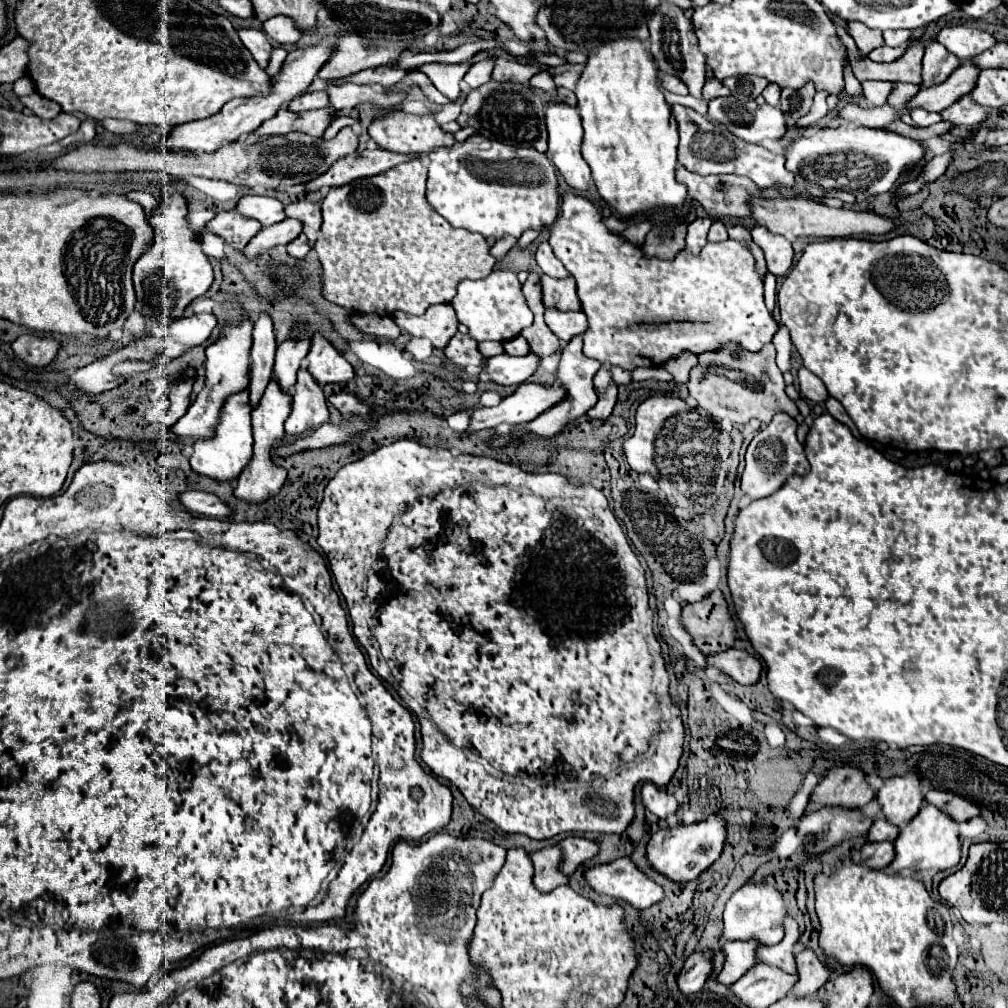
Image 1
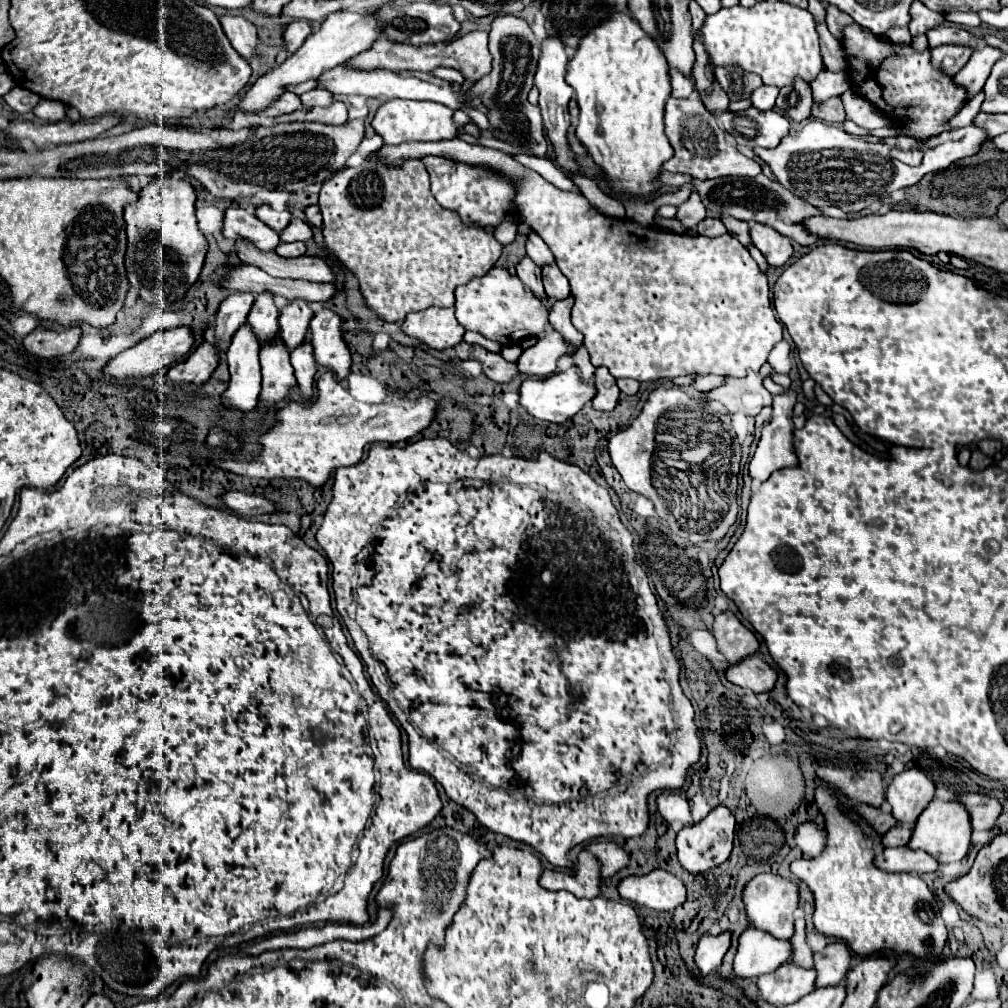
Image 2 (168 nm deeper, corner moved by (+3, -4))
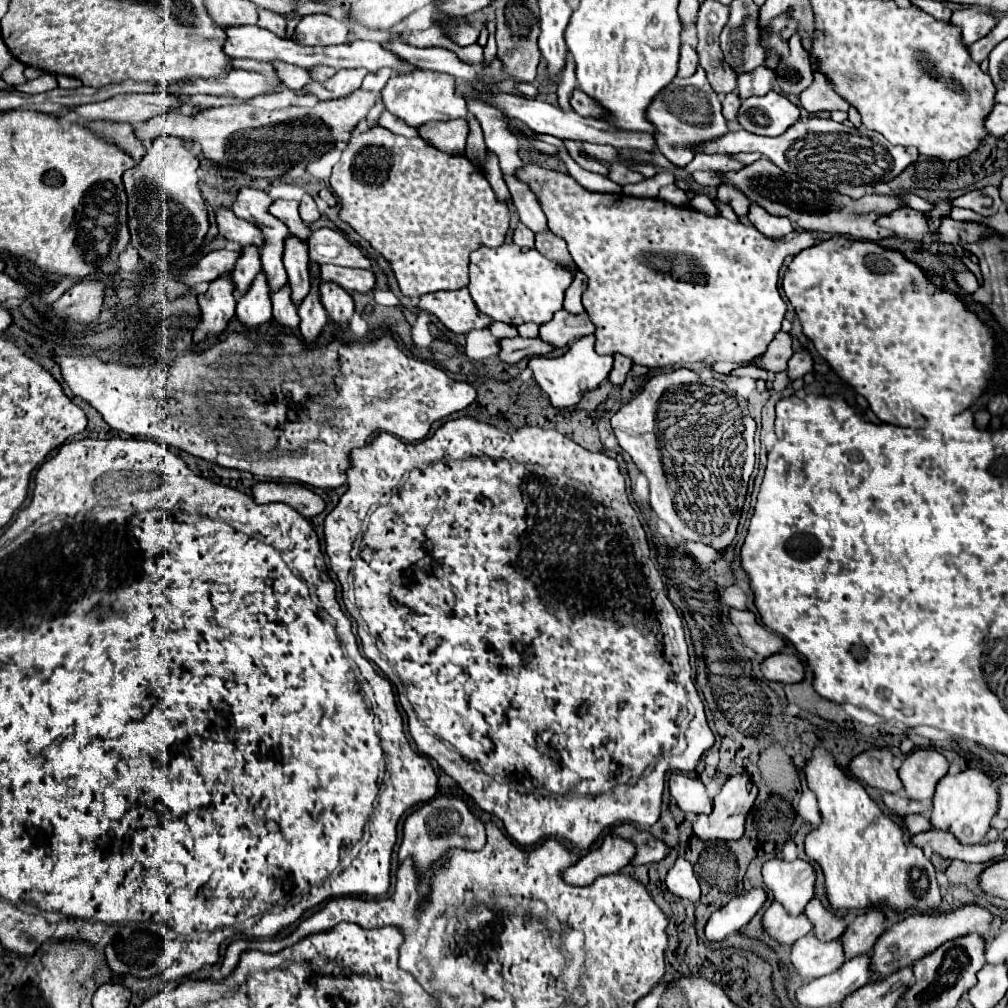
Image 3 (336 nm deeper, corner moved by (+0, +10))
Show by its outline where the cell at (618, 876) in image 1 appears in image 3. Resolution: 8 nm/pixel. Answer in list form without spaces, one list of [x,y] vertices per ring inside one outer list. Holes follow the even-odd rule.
[[[677,858],[675,866],[669,870],[667,878],[667,888],[679,896],[679,898],[687,898],[691,902],[697,902],[699,900],[699,894],[701,894],[701,888],[699,888],[699,880],[693,872],[693,866],[685,860],[685,858]]]

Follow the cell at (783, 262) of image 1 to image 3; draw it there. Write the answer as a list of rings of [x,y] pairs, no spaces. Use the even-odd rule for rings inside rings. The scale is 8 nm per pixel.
[[[751,202],[747,218],[759,232],[763,232],[765,236],[771,236],[771,238],[781,238],[781,236],[793,232],[793,226],[791,226],[789,218],[773,216],[763,206],[759,206],[755,202]]]

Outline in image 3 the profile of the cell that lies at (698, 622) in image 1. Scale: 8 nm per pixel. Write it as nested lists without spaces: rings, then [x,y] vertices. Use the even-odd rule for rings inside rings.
[[[731,610],[731,622],[737,626],[741,642],[749,648],[753,648],[759,656],[769,658],[769,654],[779,654],[785,646],[785,640],[775,634],[773,630],[761,626],[757,622],[757,616],[753,612],[741,612],[741,610]]]

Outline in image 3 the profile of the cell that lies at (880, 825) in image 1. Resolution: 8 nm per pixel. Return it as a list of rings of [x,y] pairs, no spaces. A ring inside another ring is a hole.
[[[911,814],[911,816],[905,816],[905,826],[911,834],[921,834],[921,832],[927,832],[931,830],[931,822],[927,816],[923,814]]]

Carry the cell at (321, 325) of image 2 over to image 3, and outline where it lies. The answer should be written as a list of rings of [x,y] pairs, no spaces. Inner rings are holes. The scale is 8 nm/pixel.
[[[323,282],[321,284],[321,302],[333,322],[337,322],[343,328],[349,324],[349,318],[353,314],[353,300],[347,290],[343,290],[335,282]]]

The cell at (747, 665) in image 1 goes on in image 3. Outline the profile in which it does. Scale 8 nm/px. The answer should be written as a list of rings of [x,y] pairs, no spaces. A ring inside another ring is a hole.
[[[777,654],[765,658],[761,670],[767,680],[775,680],[781,684],[797,684],[805,678],[805,666],[797,656],[789,654]]]

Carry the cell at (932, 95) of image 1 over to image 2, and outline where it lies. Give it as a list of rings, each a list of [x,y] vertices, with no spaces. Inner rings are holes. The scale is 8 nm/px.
[[[982,46],[978,52],[974,52],[970,56],[970,60],[964,64],[964,68],[954,76],[954,82],[966,90],[966,100],[974,98],[982,90],[982,86],[990,74],[990,68],[1000,58],[1002,58],[1002,52],[992,46]]]

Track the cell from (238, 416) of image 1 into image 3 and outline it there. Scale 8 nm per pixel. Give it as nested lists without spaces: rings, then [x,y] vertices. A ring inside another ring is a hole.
[[[265,272],[257,274],[249,290],[237,302],[237,318],[245,326],[257,330],[263,322],[271,322],[271,290]]]

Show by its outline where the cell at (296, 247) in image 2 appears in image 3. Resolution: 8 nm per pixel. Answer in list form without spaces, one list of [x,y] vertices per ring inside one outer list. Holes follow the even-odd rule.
[[[289,236],[285,242],[285,254],[283,254],[285,270],[289,276],[289,286],[293,286],[293,302],[299,304],[305,294],[309,294],[309,272],[307,272],[307,246],[299,244],[297,238]]]

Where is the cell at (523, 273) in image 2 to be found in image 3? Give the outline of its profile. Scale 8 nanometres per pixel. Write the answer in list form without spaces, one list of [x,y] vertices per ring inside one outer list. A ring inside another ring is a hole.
[[[519,222],[515,232],[513,232],[513,242],[519,246],[525,246],[525,248],[533,248],[535,246],[535,234],[523,222]]]

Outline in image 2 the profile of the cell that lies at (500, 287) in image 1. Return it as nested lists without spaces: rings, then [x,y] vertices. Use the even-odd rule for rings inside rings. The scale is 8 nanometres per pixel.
[[[492,268],[486,276],[474,278],[470,284],[462,284],[454,292],[456,298],[456,320],[466,328],[480,332],[488,340],[500,342],[502,346],[520,344],[524,338],[540,336],[546,330],[548,306],[532,296],[522,286],[518,276],[512,276],[506,268]]]

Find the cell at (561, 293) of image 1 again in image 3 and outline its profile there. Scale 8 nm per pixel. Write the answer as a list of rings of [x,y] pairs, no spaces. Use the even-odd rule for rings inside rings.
[[[545,230],[535,236],[535,248],[541,254],[545,254],[547,258],[555,258],[561,264],[571,264],[569,268],[573,268],[573,260],[571,260],[571,254],[567,250],[565,240],[559,238],[557,234],[553,234],[551,230]]]

